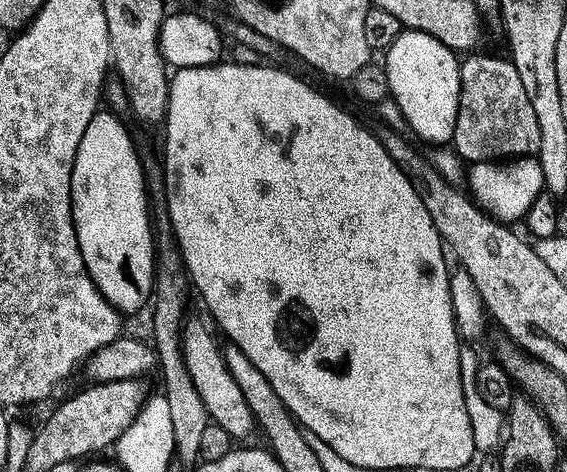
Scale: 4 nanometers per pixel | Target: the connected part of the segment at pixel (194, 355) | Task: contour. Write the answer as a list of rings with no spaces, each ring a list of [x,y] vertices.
[[[188,316],[183,322],[181,348],[183,362],[189,371],[189,379],[193,379],[193,387],[197,387],[197,395],[201,395],[201,403],[205,403],[208,418],[214,424],[225,427],[225,431],[229,431],[233,439],[247,437],[251,432],[256,432],[255,413],[249,411],[249,403],[245,403],[245,395],[241,395],[241,387],[237,387],[233,375],[229,375],[229,367],[223,358],[220,342],[215,342],[216,334],[212,326],[204,321],[199,317]]]

